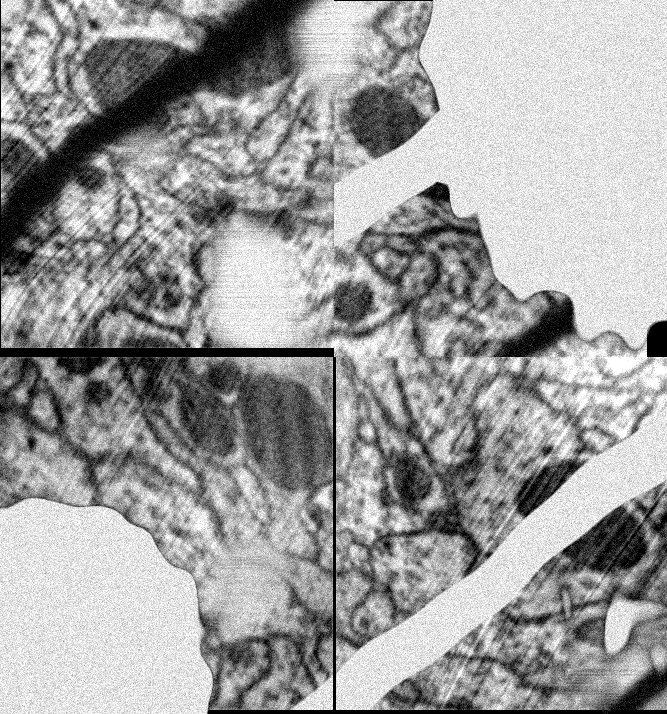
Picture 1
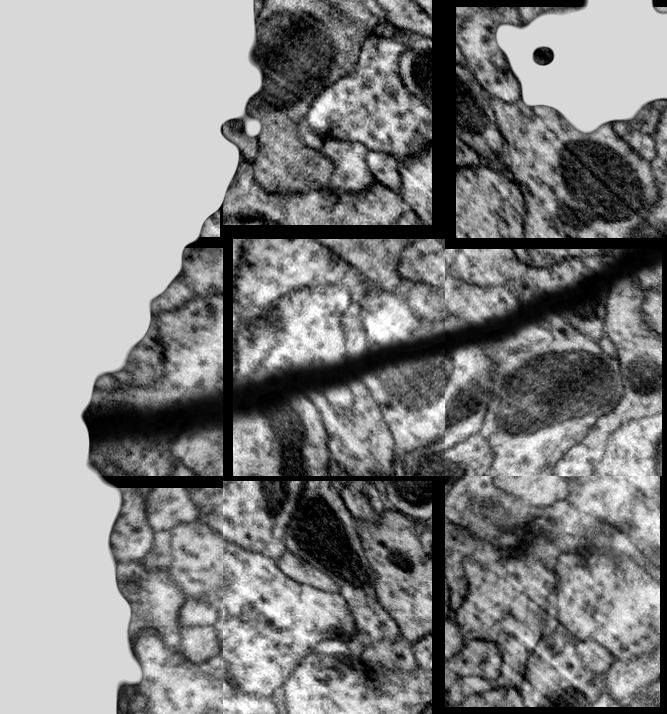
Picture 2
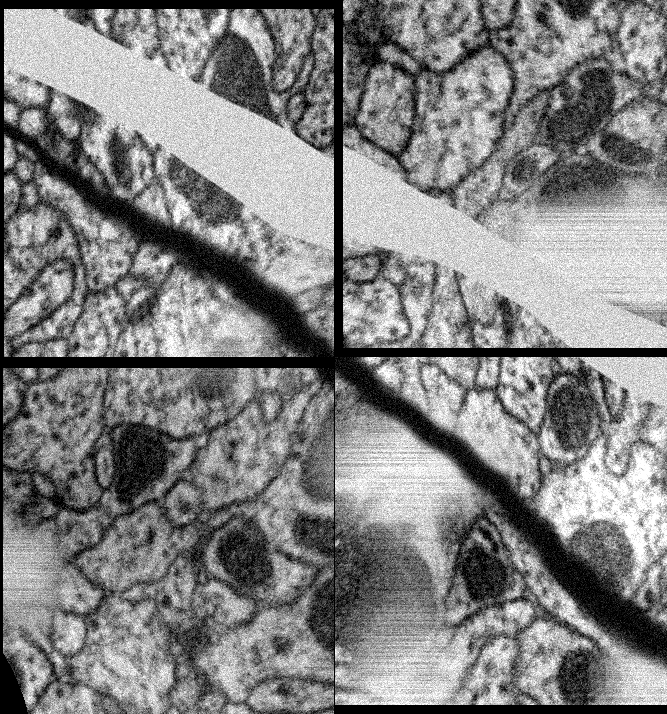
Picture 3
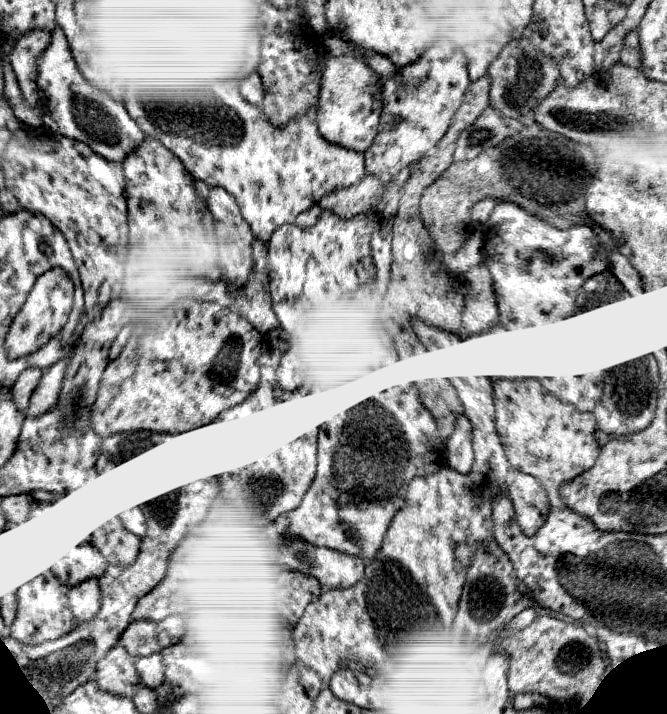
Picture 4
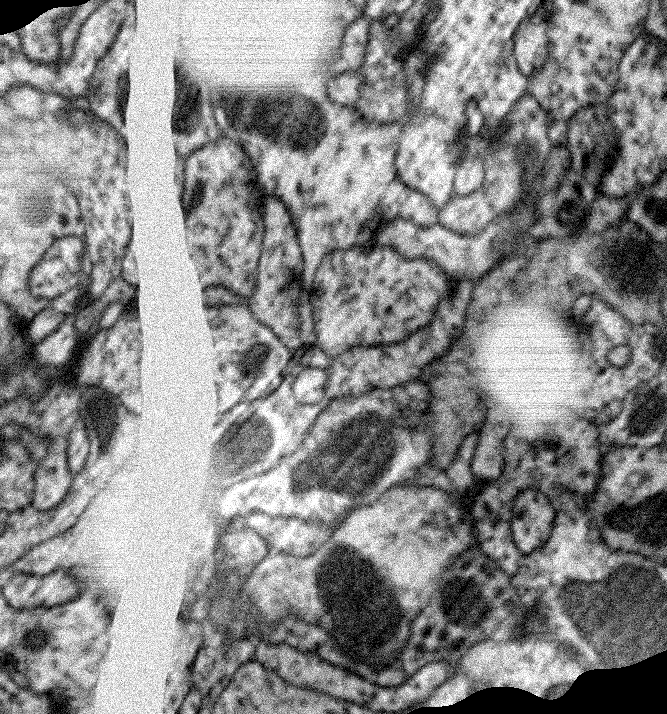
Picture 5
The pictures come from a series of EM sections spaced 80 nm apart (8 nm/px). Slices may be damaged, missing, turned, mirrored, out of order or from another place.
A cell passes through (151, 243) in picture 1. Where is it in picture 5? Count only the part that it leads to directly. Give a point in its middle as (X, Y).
(82, 660)

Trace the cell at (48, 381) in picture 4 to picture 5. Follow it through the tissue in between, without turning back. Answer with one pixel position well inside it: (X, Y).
(56, 349)

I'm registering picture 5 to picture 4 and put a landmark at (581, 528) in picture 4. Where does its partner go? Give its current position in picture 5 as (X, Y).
(584, 544)

